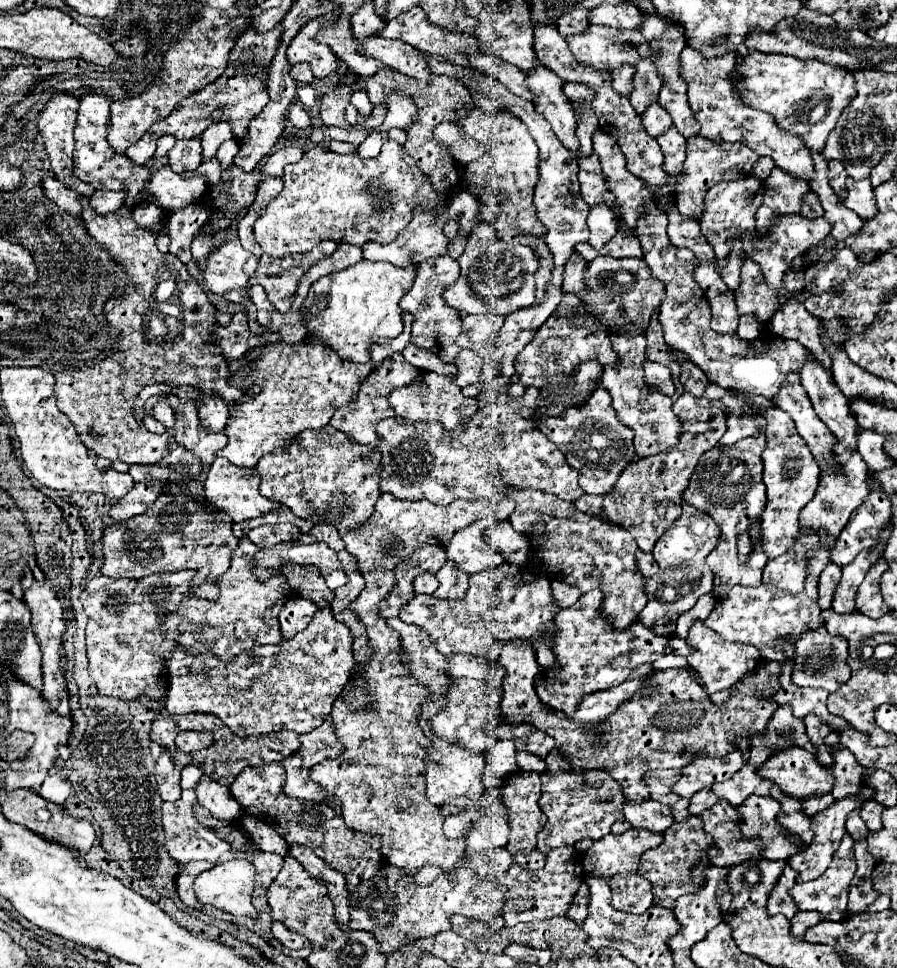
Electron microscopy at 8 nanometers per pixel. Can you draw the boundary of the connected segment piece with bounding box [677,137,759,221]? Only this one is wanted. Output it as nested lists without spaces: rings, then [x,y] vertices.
[[[691,137],[687,141],[687,159],[685,159],[685,173],[681,175],[677,185],[677,211],[681,215],[693,217],[695,221],[699,221],[703,217],[705,205],[705,193],[721,181],[737,181],[741,177],[747,177],[747,173],[751,171],[753,163],[759,159],[757,153],[753,153],[749,147],[745,145],[731,145],[731,143],[721,143],[715,145],[713,141],[705,139],[705,137]]]

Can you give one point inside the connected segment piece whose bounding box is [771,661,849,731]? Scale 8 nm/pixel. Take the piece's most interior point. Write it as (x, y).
(802, 700)

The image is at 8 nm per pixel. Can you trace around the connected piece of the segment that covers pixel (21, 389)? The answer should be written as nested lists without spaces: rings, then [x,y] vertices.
[[[19,367],[1,371],[3,405],[21,439],[25,467],[41,485],[51,489],[105,493],[109,489],[107,473],[101,473],[95,467],[95,459],[89,457],[87,447],[81,443],[75,431],[75,425],[55,405],[53,385],[55,377],[49,373],[47,367],[29,367],[29,369]]]

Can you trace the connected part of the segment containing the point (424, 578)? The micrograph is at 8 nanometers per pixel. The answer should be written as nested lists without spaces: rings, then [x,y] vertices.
[[[423,573],[423,575],[419,575],[415,579],[413,585],[415,585],[415,593],[427,593],[427,595],[431,595],[439,587],[439,581],[431,573]]]

